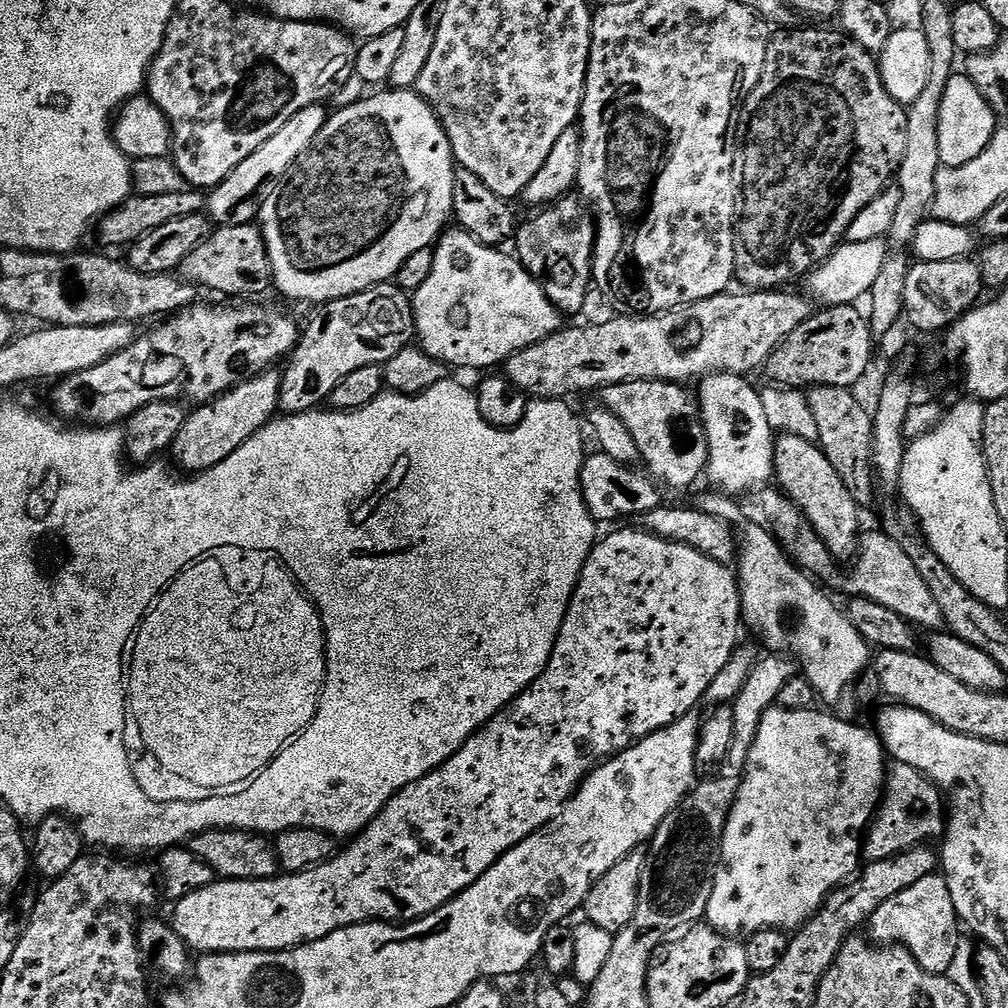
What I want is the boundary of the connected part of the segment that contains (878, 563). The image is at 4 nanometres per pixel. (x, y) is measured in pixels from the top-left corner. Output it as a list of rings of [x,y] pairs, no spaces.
[[[876,530],[869,536],[868,533],[861,535],[860,547],[852,566],[852,573],[844,584],[848,594],[864,596],[870,602],[879,602],[894,610],[894,614],[902,614],[902,618],[921,629],[924,627],[932,628],[928,630],[940,630],[945,627],[942,610],[938,610],[938,602],[934,602],[930,589],[926,587],[926,582],[922,582],[914,562],[910,562],[906,550],[902,550],[902,546],[898,546],[898,542],[894,542],[894,538],[887,536],[884,531]]]

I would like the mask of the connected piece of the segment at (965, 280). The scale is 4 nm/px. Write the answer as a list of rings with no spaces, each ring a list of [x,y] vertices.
[[[975,259],[930,262],[922,260],[913,263],[906,274],[906,294],[904,295],[904,316],[920,332],[947,330],[961,316],[972,311],[981,303],[986,289],[982,282],[980,265]]]

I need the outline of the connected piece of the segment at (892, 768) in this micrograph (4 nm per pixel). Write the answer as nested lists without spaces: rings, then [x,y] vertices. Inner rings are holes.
[[[889,763],[886,768],[886,795],[862,844],[865,861],[894,858],[911,848],[939,841],[946,831],[946,800],[939,788],[914,766]]]

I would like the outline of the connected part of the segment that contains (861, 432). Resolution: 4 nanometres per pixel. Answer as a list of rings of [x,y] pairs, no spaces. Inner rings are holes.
[[[816,386],[807,389],[808,409],[814,414],[818,425],[818,443],[820,449],[830,458],[830,466],[838,470],[838,478],[850,490],[858,502],[872,492],[874,488],[874,465],[872,463],[872,418],[873,413],[864,409],[864,404],[855,396],[852,388],[838,386]]]

